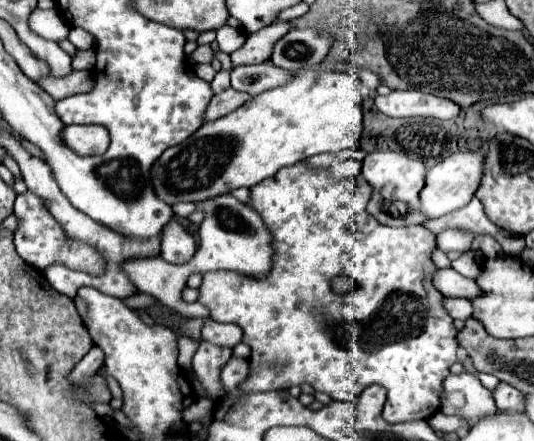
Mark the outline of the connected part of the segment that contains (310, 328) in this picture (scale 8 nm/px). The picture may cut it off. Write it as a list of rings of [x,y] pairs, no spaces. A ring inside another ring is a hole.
[[[303,162],[281,168],[271,180],[251,188],[249,202],[273,234],[275,256],[269,276],[255,280],[227,270],[207,272],[199,286],[199,302],[209,308],[215,322],[233,322],[243,328],[243,342],[251,346],[253,366],[243,390],[287,390],[309,382],[333,400],[351,402],[367,386],[379,384],[387,390],[385,422],[427,420],[439,410],[441,384],[457,360],[453,318],[443,312],[443,304],[439,304],[443,294],[431,284],[435,264],[429,254],[435,248],[435,234],[421,226],[393,228],[379,224],[365,210],[369,196],[371,186],[361,176],[335,180],[329,170],[311,170]],[[337,274],[351,276],[357,288],[345,296],[331,292],[329,282]]]

